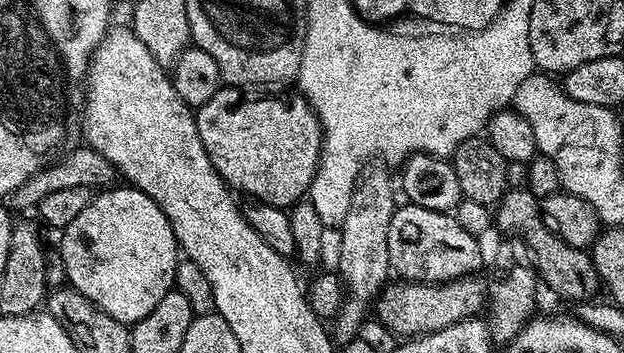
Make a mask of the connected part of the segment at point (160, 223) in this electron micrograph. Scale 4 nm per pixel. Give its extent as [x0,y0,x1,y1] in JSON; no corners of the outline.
[60,187,180,327]

